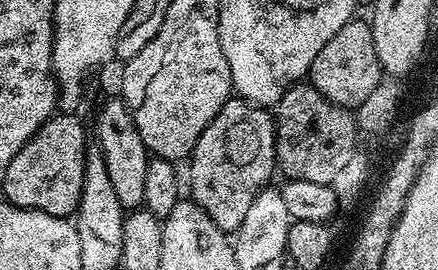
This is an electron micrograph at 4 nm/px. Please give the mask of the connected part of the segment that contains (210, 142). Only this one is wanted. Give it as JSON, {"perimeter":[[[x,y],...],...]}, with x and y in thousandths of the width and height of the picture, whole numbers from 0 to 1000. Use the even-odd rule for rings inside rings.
{"perimeter":[[[537,356],[523,359],[521,378],[489,430],[489,444],[479,444],[461,504],[452,504],[429,607],[425,674],[427,685],[429,674],[438,685],[436,744],[457,759],[461,785],[479,800],[479,815],[500,852],[537,859],[553,830],[553,811],[559,807],[562,781],[571,774],[571,756],[580,756],[580,726],[623,670],[621,630],[626,644],[632,626],[630,459],[623,426],[605,396],[580,393]]]}

